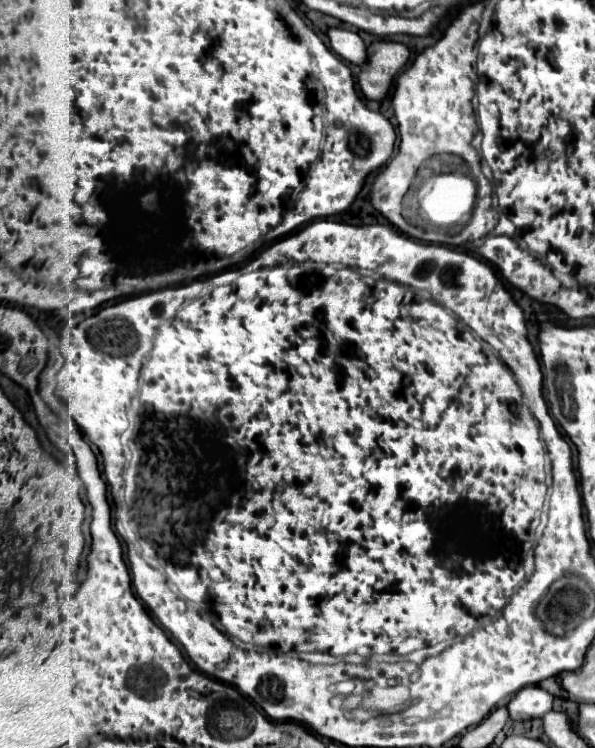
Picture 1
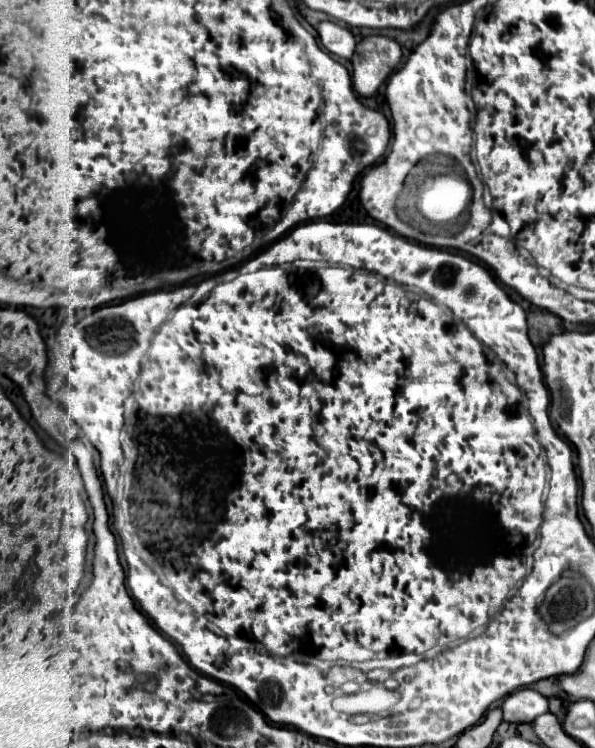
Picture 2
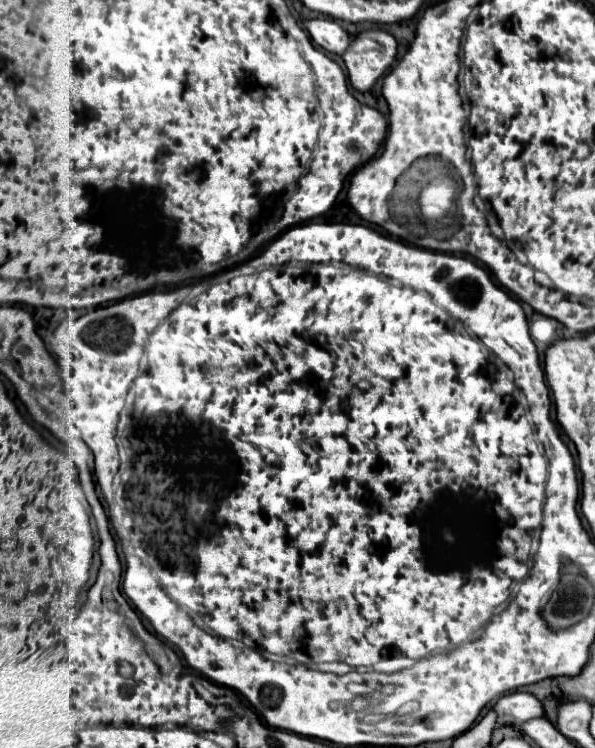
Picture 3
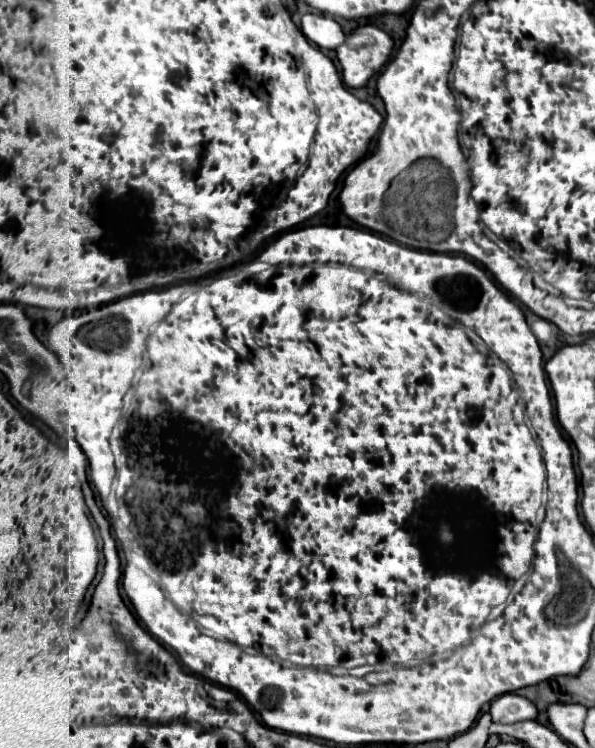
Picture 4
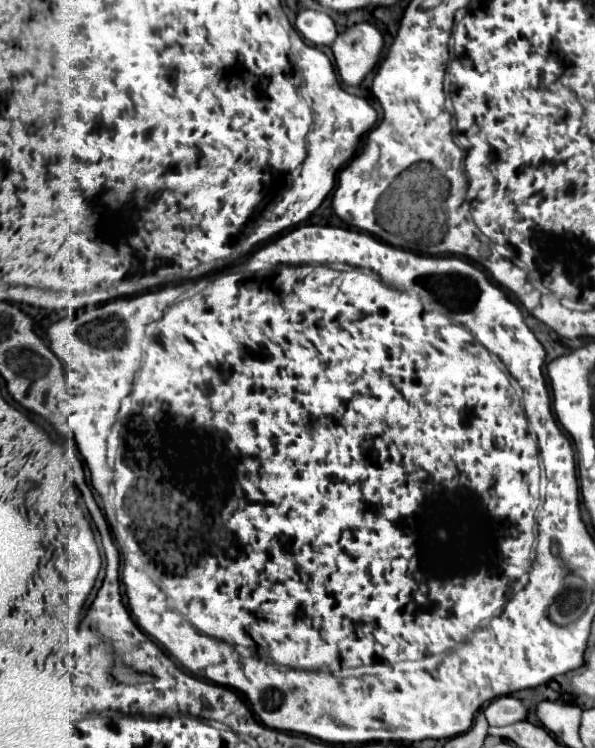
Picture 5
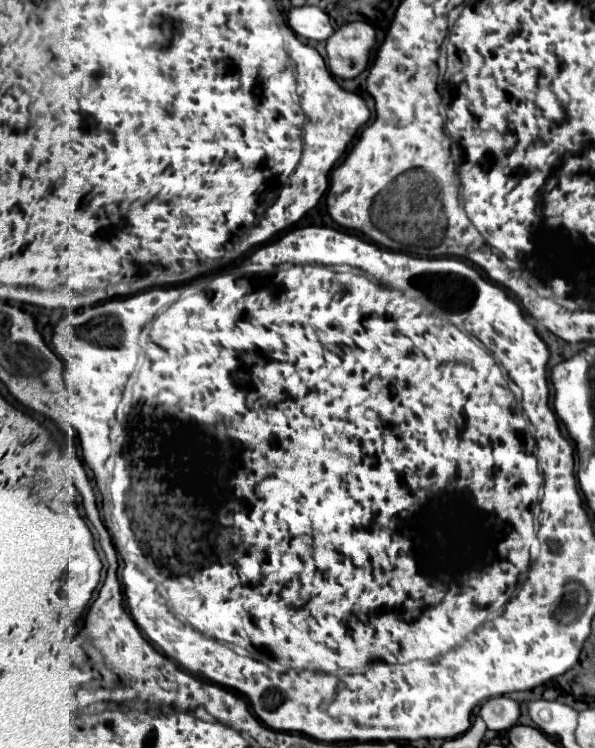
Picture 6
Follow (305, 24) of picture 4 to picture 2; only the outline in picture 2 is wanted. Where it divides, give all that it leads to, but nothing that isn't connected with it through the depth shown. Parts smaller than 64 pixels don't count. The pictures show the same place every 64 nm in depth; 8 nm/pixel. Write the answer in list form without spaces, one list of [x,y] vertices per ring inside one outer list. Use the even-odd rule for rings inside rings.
[[[328,20],[326,22],[318,22],[314,28],[318,32],[320,44],[328,52],[332,52],[332,54],[336,54],[340,58],[350,58],[352,52],[356,50],[356,40],[354,40],[350,30],[338,26],[334,22],[328,22]]]

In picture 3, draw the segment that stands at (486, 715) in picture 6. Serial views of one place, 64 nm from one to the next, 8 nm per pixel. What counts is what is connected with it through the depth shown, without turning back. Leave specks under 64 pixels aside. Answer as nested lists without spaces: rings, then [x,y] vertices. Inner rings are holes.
[[[514,692],[514,694],[502,696],[496,702],[494,712],[498,714],[498,722],[506,724],[506,726],[522,724],[526,720],[540,718],[544,714],[542,702],[526,692]]]

